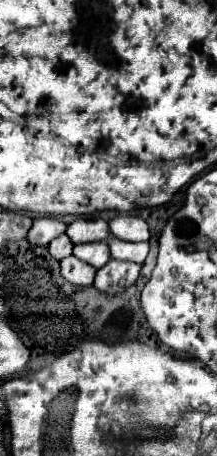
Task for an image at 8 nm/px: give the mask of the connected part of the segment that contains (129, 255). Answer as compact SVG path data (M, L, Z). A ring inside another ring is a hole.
M109 238L107 240L109 250L111 250L111 258L115 260L129 260L129 262L139 262L143 264L149 252L149 244L147 242L127 242L127 240L119 240L119 238Z

